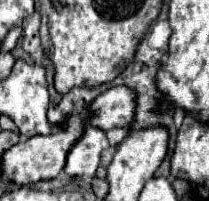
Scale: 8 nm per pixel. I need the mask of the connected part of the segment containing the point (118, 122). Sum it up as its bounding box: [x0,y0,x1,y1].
[89,86,137,130]

